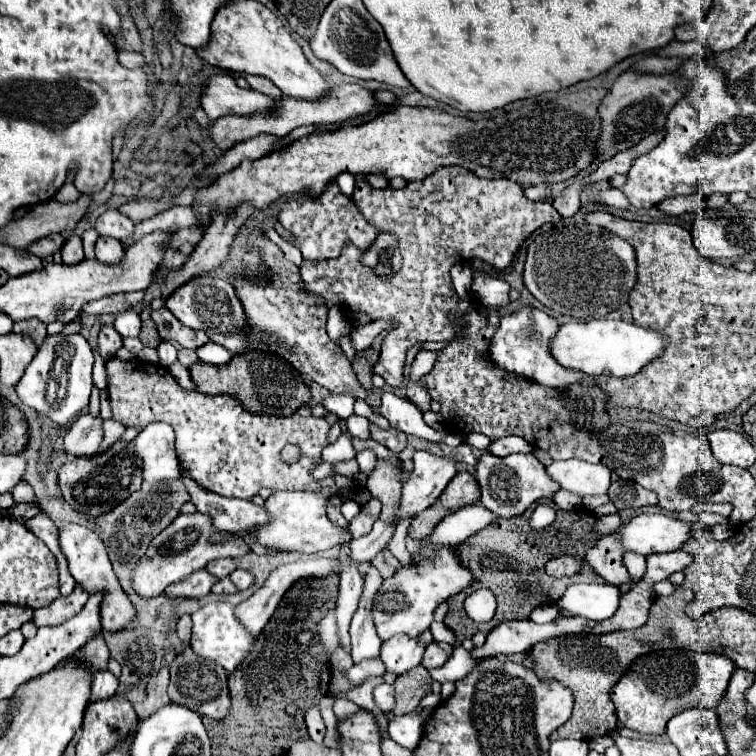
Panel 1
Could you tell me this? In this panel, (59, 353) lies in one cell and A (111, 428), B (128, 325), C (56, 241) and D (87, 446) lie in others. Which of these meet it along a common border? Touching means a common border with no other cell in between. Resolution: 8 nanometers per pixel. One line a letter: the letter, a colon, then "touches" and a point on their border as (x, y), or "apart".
A: apart
B: apart
C: apart
D: touches (79, 416)

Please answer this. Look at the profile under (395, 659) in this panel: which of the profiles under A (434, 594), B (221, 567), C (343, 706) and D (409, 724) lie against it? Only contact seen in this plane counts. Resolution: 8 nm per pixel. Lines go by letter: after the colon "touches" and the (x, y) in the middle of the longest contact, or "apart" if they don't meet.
A: touches (400, 634)
B: apart
C: apart
D: apart

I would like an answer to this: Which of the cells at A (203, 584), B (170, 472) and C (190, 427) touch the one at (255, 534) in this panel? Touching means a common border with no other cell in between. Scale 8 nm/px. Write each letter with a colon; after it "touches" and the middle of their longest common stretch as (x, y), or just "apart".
A: apart
B: apart
C: touches (301, 490)

